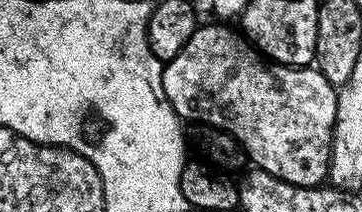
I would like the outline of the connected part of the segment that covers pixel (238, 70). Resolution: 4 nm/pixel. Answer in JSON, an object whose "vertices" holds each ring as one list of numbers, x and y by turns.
{"vertices":[[214,24,198,26,180,53,164,64,161,72,164,95,178,118,188,121,195,112,200,113,202,122,231,132,254,166,301,187,297,175,301,175,301,171,313,171,309,159,321,159,317,147,325,147,325,159,330,161,334,121,329,119,329,99,325,99,325,87,321,87,321,83,329,82,316,67,293,69,291,65,283,64,289,66,285,67,259,59,251,50,237,43,239,37,227,28,230,26]]}

